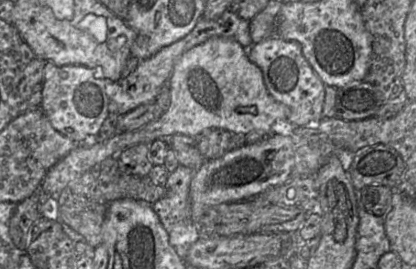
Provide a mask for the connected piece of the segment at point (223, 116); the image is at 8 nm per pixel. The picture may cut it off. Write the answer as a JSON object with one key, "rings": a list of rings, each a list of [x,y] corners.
{"rings":[[[211,37],[202,44],[184,52],[174,64],[169,77],[170,105],[161,117],[134,131],[116,132],[111,138],[96,144],[78,144],[66,156],[52,166],[46,173],[39,191],[58,199],[62,190],[84,173],[97,169],[108,157],[117,159],[125,149],[138,145],[150,144],[157,139],[169,139],[174,134],[182,134],[197,138],[206,129],[224,129],[238,134],[259,132],[269,135],[271,127],[277,119],[288,119],[290,108],[276,101],[268,92],[261,69],[252,63],[244,48],[236,40],[228,37]]]}

